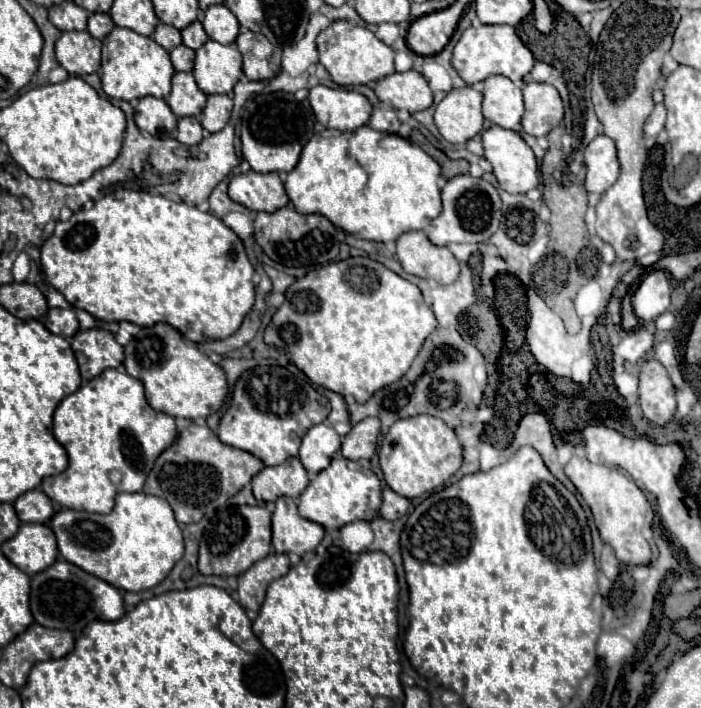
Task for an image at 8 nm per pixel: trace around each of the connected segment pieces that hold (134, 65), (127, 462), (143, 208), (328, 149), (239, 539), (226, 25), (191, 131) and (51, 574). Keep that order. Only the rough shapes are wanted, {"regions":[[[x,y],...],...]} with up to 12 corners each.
{"regions":[[[114,27],[100,79],[110,99],[168,97],[174,67],[152,37]],[[106,369],[64,397],[68,467],[42,491],[110,513],[142,491],[176,425],[138,379]],[[120,188],[46,283],[96,321],[226,339],[254,267],[216,215]],[[364,125],[314,133],[298,213],[386,243],[442,211],[440,165]],[[230,505],[200,541],[202,575],[240,575],[270,553],[270,511]],[[210,5],[202,25],[210,39],[234,43],[238,19],[224,5]],[[196,117],[178,119],[176,139],[184,145],[202,141]],[[64,559],[32,577],[30,611],[80,633],[122,617],[122,593]]]}

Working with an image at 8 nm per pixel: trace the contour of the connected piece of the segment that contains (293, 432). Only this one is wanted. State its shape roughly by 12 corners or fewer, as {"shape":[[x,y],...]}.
{"shape":[[248,369],[222,443],[280,465],[328,417],[308,379]]}

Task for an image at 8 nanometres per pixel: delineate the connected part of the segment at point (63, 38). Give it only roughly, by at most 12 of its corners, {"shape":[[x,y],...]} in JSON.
{"shape":[[64,31],[56,59],[70,75],[100,69],[102,41]]}

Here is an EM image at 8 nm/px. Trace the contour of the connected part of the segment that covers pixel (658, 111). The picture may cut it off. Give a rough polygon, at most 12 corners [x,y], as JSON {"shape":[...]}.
{"shape":[[662,103],[654,107],[644,123],[646,137],[658,135],[664,129],[666,109]]}

